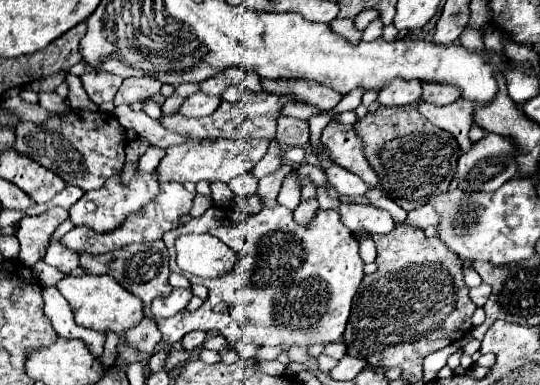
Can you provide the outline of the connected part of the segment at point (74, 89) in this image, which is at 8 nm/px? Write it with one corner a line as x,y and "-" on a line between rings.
67,75
67,83
69,83
69,105
73,109
89,109
93,111
95,105
89,101
89,95
85,93
83,85
81,85
81,79
75,77
75,75

